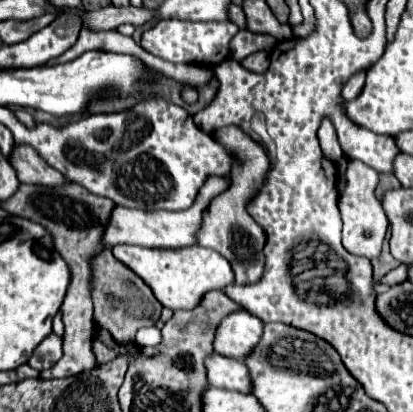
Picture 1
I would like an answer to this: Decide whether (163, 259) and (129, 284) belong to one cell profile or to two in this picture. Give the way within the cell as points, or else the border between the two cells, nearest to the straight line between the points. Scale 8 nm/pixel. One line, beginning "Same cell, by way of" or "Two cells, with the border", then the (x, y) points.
Two cells, with the border (117, 259), (124, 266), (130, 268), (135, 275), (138, 275), (151, 288), (151, 293), (154, 293), (157, 299)

